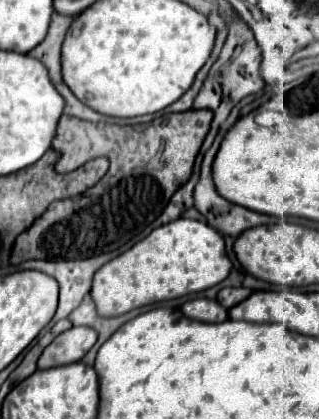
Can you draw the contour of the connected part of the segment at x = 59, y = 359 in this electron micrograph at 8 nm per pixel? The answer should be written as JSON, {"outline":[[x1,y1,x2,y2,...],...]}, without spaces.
{"outline":[[71,327,61,333,37,361,37,369,51,369,59,365,69,365,81,361,81,357,95,345,97,333,89,327]]}

